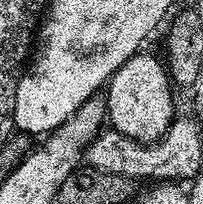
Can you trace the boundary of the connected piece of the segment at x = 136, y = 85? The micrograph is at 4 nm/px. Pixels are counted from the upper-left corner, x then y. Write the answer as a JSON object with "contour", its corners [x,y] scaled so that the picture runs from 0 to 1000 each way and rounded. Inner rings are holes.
{"contour":[[[734,250],[670,260],[532,397],[522,510],[532,520],[527,608],[660,691],[724,711],[788,686],[828,657],[857,588],[847,554],[847,436],[833,343]]]}

